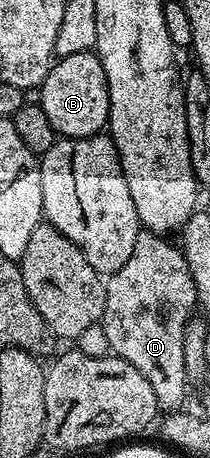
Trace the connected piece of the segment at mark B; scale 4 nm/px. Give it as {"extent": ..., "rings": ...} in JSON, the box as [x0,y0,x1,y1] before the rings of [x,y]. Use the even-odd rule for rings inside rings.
{"extent":[41,52,111,138],"rings":[[[94,52],[58,58],[47,72],[41,92],[45,115],[49,115],[49,123],[60,138],[94,137],[102,130],[99,129],[102,125],[104,128],[108,124],[111,106],[109,87],[105,79],[105,67],[101,67]]]}

